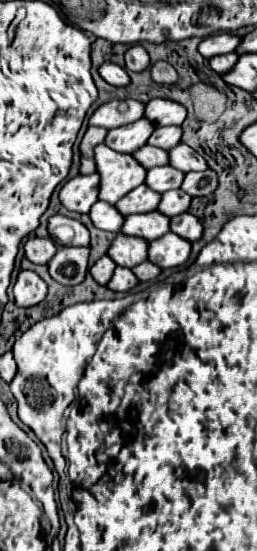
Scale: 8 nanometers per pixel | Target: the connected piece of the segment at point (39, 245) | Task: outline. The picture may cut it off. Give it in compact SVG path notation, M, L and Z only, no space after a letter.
M30 238L24 244L24 250L26 250L26 258L34 264L48 264L56 254L56 246L50 238Z

